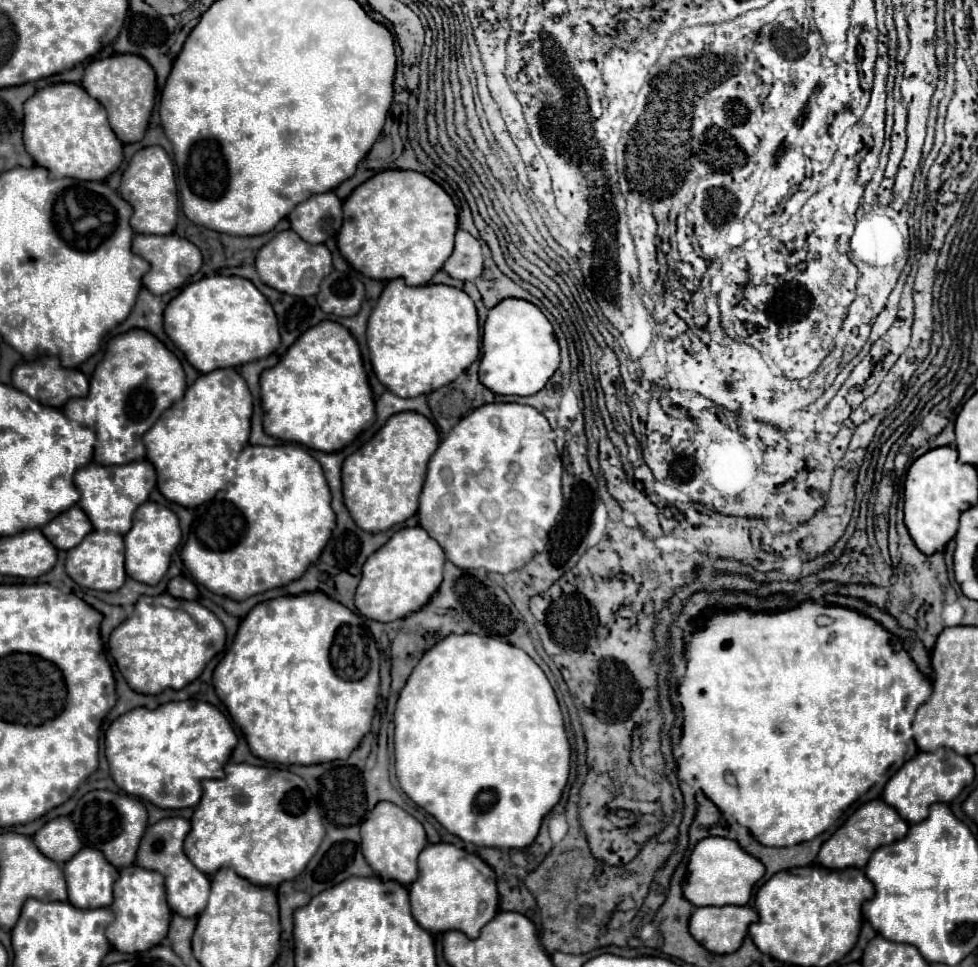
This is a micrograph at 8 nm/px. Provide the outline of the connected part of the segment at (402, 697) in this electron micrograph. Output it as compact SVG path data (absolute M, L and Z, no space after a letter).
M451 634L437 642L431 650L423 654L415 670L411 672L405 688L399 694L395 708L395 770L401 790L423 810L427 810L449 834L459 836L463 842L487 848L507 848L507 850L525 850L529 848L541 828L543 818L553 810L553 806L561 800L561 794L569 780L571 770L571 746L563 724L563 714L551 688L545 672L521 650L511 646L505 640L491 636L475 636L475 634Z

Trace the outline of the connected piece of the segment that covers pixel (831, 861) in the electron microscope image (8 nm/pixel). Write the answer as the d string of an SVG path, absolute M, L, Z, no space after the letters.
M871 800L863 804L859 810L855 810L849 820L821 846L817 864L829 870L843 870L843 868L865 868L871 854L885 844L893 844L895 840L901 840L909 830L909 824L891 808L889 804L883 804L883 800Z

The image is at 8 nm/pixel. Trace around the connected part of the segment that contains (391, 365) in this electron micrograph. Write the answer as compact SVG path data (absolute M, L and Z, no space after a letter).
M401 278L389 280L369 316L367 344L371 352L373 372L387 390L391 390L399 398L431 394L433 390L451 384L479 356L479 322L475 304L463 290L447 288L443 284L407 286Z

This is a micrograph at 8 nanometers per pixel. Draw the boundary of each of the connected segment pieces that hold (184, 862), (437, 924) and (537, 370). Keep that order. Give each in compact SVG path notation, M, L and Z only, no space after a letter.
M165 818L165 820L159 820L157 824L149 826L139 844L135 864L145 870L155 870L165 876L167 902L175 914L179 914L183 918L197 918L207 906L209 878L203 872L199 872L183 852L183 840L189 830L191 830L191 824L185 818Z
M429 844L419 854L419 878L409 886L413 916L431 934L459 930L467 938L477 938L479 930L497 914L495 872L475 854L453 844Z
M503 300L489 310L483 324L479 380L485 388L503 396L531 396L543 390L547 380L559 368L559 344L551 322L531 302Z

